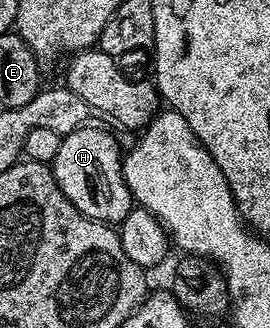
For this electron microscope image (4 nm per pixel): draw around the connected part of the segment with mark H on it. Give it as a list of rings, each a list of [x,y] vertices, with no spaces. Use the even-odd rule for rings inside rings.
[[[88,126],[63,137],[53,165],[55,181],[61,194],[65,194],[81,214],[91,220],[118,226],[133,207],[131,191],[123,177],[124,153],[119,152],[118,142],[105,129],[95,127]]]

